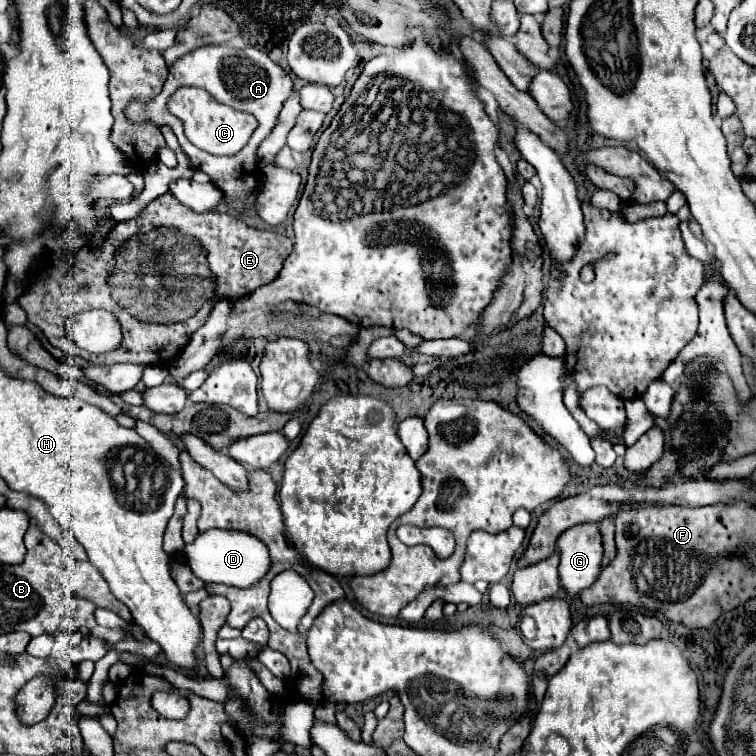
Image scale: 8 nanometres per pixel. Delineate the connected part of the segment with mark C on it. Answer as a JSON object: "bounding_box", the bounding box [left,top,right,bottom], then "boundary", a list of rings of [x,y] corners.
{"bounding_box":[169,88,257,156],"boundary":[[[179,88],[169,98],[169,110],[181,118],[185,126],[185,136],[201,150],[217,156],[231,156],[241,152],[241,148],[247,144],[249,136],[257,128],[257,120],[249,116],[247,112],[237,112],[225,104],[217,104],[205,90],[201,88]]]}

